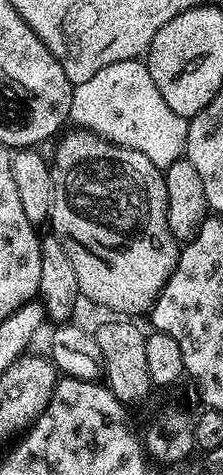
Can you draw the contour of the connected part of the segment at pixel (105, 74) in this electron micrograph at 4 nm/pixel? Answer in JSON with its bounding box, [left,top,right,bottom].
[70,58,188,168]

